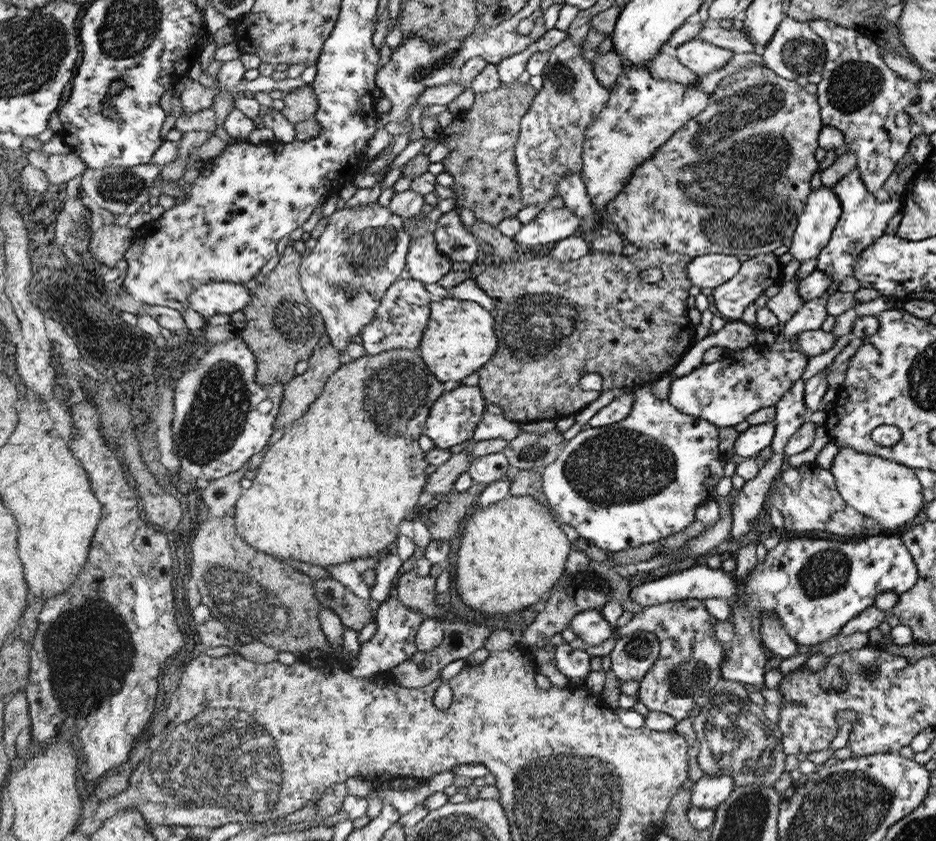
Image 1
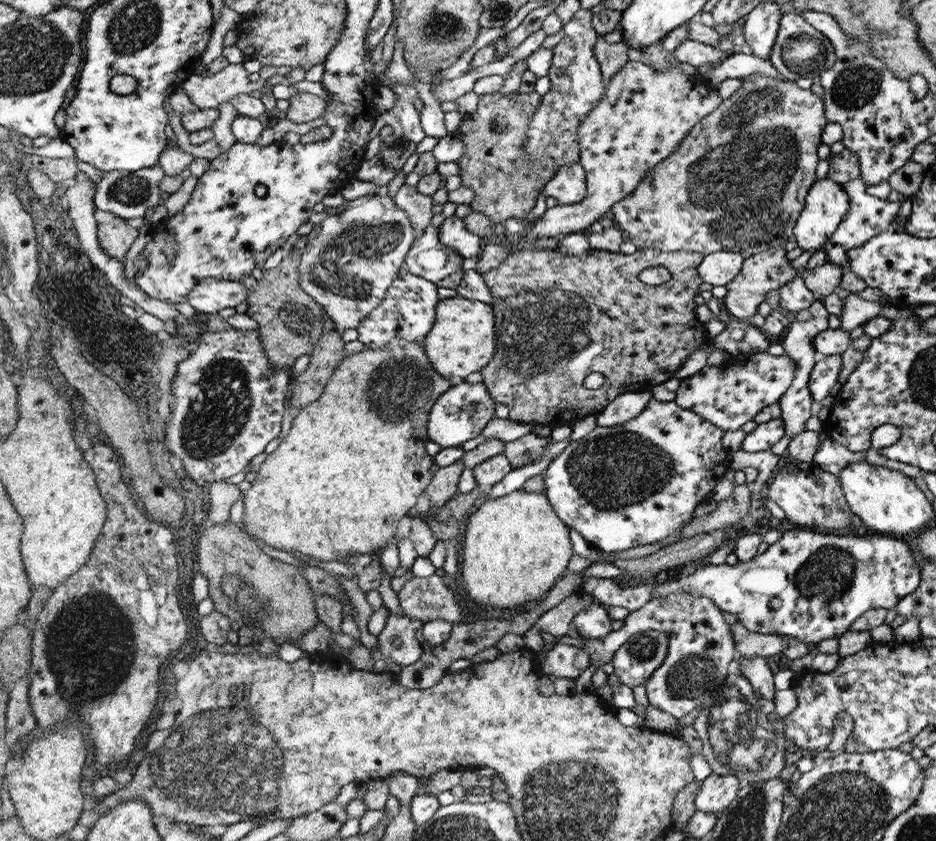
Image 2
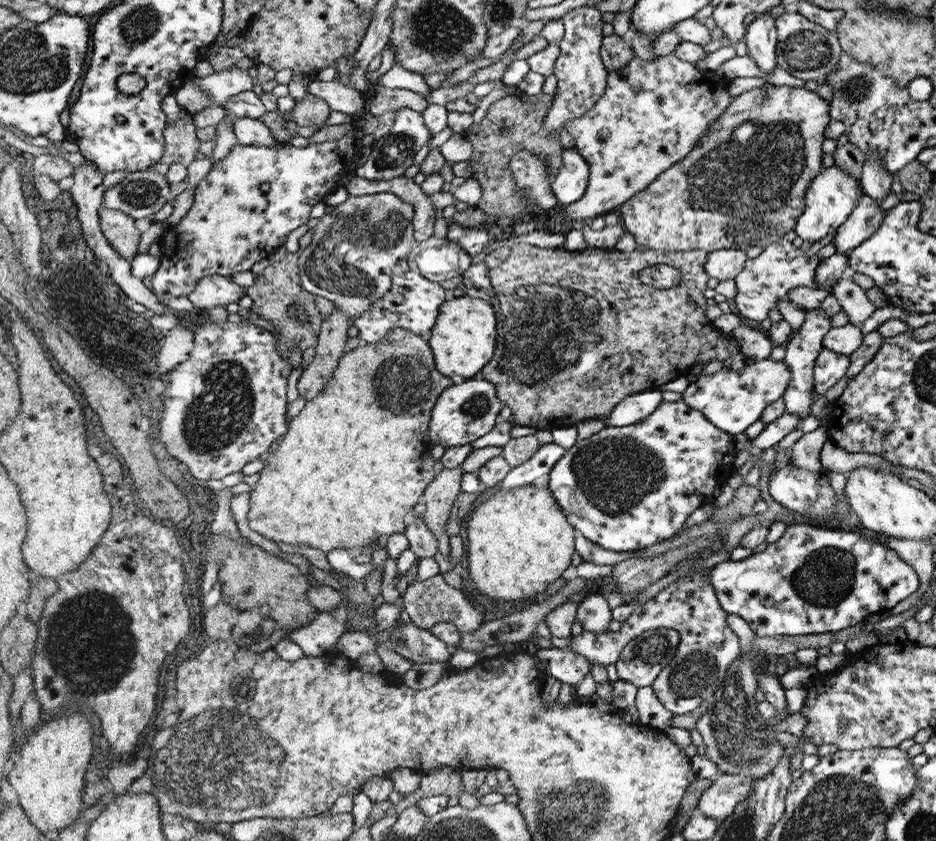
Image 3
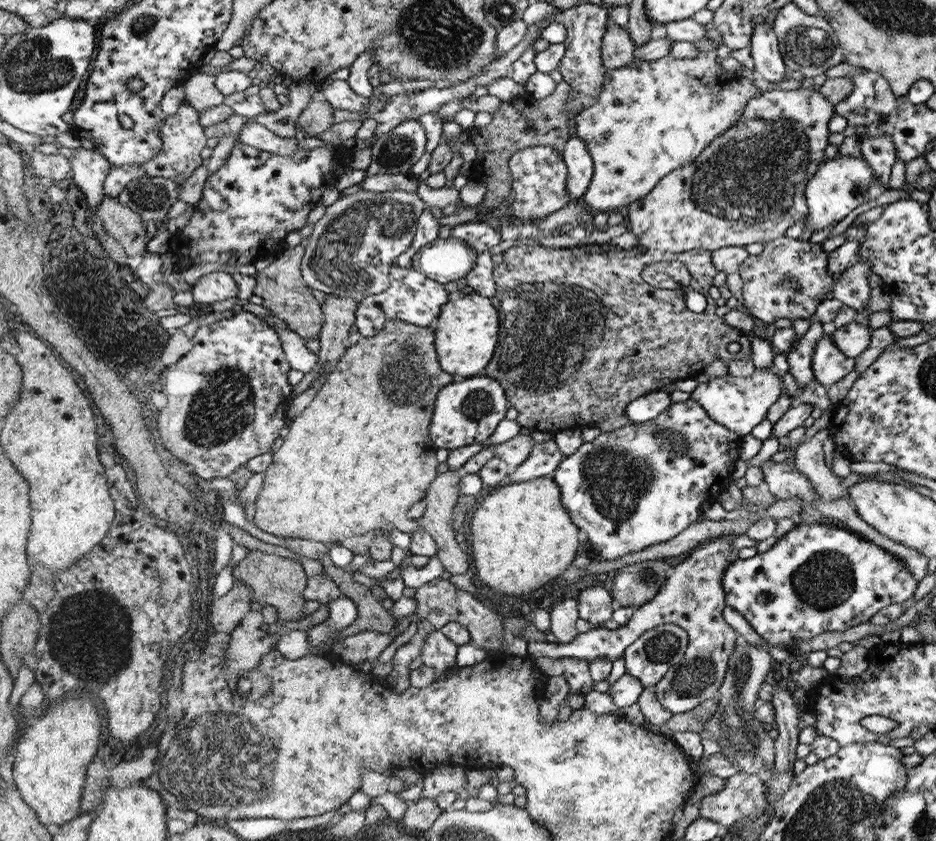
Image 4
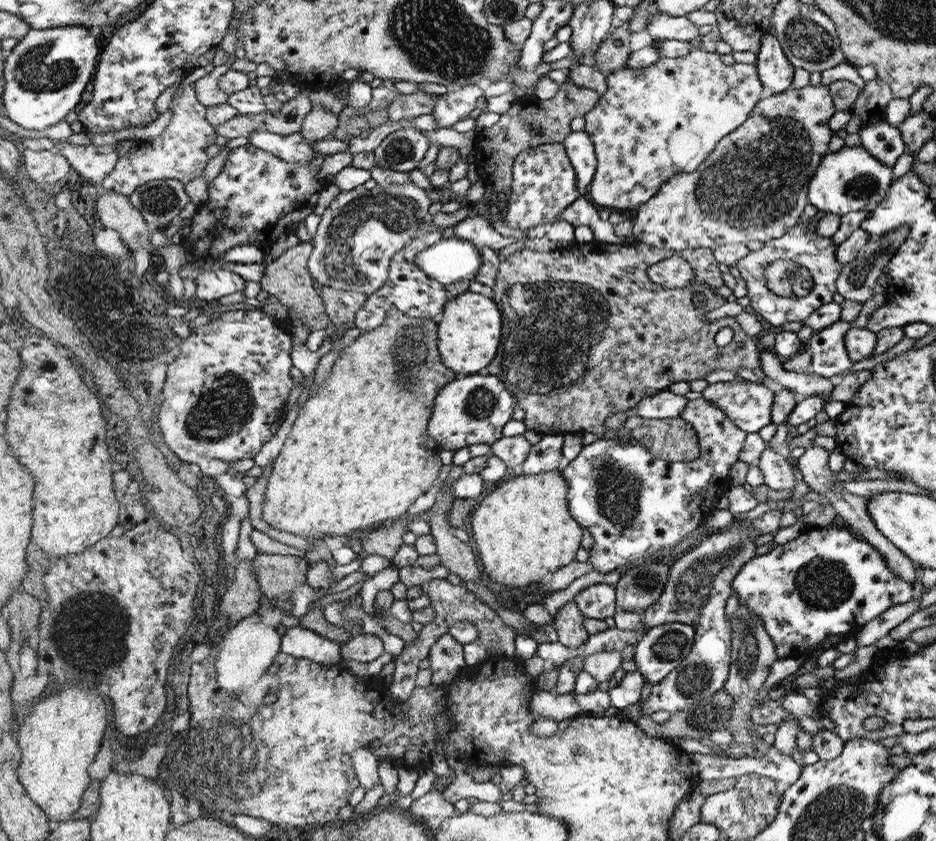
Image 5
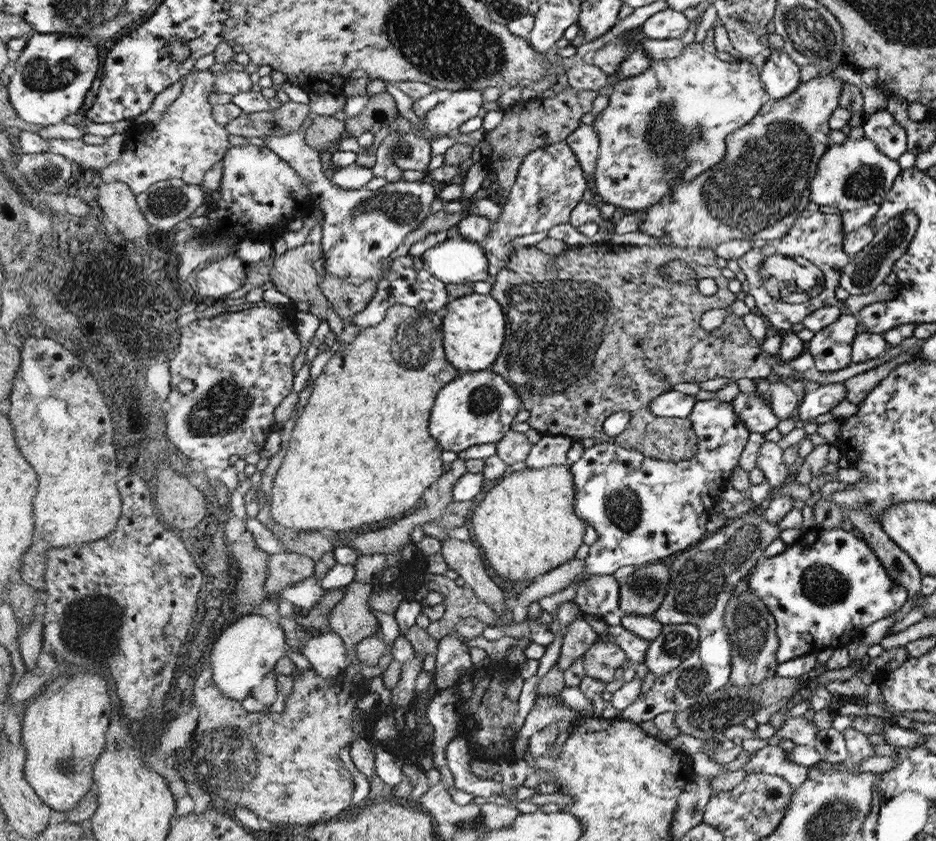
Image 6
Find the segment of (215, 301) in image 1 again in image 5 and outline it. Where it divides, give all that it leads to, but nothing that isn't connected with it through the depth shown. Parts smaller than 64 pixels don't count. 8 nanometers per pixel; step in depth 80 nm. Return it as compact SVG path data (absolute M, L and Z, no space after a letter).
M221 267L200 273L195 282L197 285L195 296L200 300L218 300L222 296L243 290L246 283L238 274Z

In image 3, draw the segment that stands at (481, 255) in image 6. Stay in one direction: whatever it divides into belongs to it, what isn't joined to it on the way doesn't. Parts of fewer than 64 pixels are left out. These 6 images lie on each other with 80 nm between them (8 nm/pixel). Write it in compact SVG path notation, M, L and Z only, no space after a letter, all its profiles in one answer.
M432 235L422 244L417 244L416 251L408 255L407 263L409 264L409 270L417 272L430 281L439 283L464 274L464 271L469 270L472 266L472 257L456 242Z

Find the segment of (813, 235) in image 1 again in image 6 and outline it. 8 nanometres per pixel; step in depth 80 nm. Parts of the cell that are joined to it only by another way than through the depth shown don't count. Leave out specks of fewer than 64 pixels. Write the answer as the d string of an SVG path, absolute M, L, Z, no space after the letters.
M847 138L839 145L833 143L832 148L828 148L820 159L815 178L811 182L810 199L819 206L838 208L841 213L869 204L880 204L895 184L898 174L898 162L884 156L869 138Z

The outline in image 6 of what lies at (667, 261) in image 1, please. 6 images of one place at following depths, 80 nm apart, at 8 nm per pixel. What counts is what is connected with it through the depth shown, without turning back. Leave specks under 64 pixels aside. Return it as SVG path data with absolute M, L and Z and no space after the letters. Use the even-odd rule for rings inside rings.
M592 244L590 246L570 247L566 249L566 252L560 252L554 256L548 256L544 252L540 252L538 248L534 246L526 246L526 248L518 248L512 255L512 260L508 263L508 266L498 272L498 275L491 280L493 286L490 296L494 297L496 301L500 302L503 307L503 312L507 315L507 332L505 340L508 340L508 344L504 344L504 356L502 352L500 360L496 360L496 368L494 366L490 369L492 372L499 373L500 376L505 377L515 391L522 397L524 403L524 410L528 410L529 418L527 420L530 428L534 428L543 435L566 435L570 438L576 438L576 440L582 441L584 438L592 438L596 443L612 443L617 444L627 449L636 449L638 452L643 452L649 457L659 458L664 461L676 461L676 460L688 460L699 451L699 439L698 435L694 432L692 424L690 424L689 418L674 418L674 417L662 417L656 416L654 412L651 412L650 406L654 402L655 398L663 395L665 392L671 391L676 384L680 382L704 382L705 380L712 380L712 378L767 378L772 372L772 364L766 362L766 356L762 356L762 348L758 339L750 340L750 332L744 324L742 317L734 315L734 313L726 313L723 318L723 324L720 327L715 328L712 331L705 331L700 325L700 317L707 310L714 310L714 308L725 309L732 305L737 299L734 293L728 289L729 280L722 275L721 268L716 264L717 256L714 248L697 249L697 248L681 248L666 246L620 246L618 244ZM672 260L682 260L686 264L690 265L692 271L694 271L694 278L688 281L682 281L680 283L672 283L664 281L659 270L662 270L662 266L666 266L668 262ZM703 278L712 278L718 285L718 292L714 296L704 296L698 290L698 281ZM620 410L626 410L631 413L630 421L627 424L625 431L617 436L608 436L602 429L604 420L610 414L614 412L620 412Z

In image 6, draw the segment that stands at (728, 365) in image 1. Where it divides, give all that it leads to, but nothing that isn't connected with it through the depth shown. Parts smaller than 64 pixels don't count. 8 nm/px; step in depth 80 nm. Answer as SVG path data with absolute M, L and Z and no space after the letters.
M737 390L730 401L738 411L739 419L743 420L752 433L764 435L772 428L776 428L780 422L773 413L771 405L764 402L758 391L744 393L744 391Z

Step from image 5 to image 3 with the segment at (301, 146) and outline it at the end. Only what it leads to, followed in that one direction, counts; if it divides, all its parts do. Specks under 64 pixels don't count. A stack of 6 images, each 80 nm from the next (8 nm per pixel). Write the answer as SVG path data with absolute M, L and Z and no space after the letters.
M236 118L233 122L233 131L237 136L237 142L241 145L257 147L274 147L280 151L286 142L275 140L271 129L260 119Z

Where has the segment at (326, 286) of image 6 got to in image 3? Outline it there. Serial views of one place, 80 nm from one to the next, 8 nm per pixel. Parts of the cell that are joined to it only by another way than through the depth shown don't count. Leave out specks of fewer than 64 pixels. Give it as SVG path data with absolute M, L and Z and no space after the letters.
M337 306L322 326L318 340L316 355L310 362L297 382L299 396L309 401L315 398L331 380L340 360L347 351L348 328L352 318L346 316Z

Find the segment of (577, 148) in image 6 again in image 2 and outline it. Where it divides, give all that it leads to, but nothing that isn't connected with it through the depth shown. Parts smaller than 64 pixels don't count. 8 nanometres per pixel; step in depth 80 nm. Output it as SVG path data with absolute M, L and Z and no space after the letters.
M573 162L568 166L563 166L558 169L557 174L547 182L542 192L546 197L554 197L560 205L578 204L582 202L587 193L584 167L579 162Z

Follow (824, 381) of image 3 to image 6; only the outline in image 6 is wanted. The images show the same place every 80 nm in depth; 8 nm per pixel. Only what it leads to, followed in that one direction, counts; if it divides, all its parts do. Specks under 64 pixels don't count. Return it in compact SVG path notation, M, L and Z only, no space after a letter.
M844 312L836 322L825 326L806 342L808 353L816 363L815 370L834 372L854 364L851 354L858 323L858 318Z

